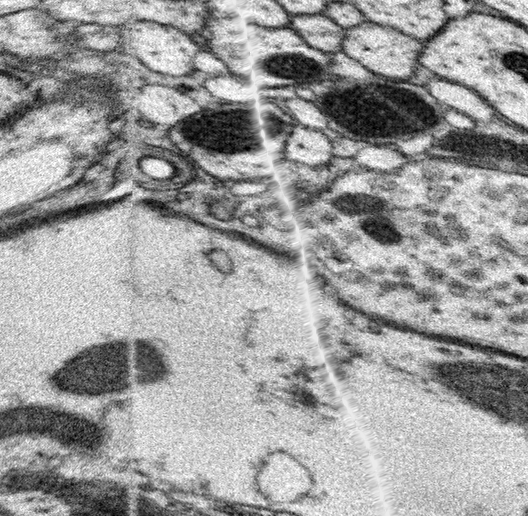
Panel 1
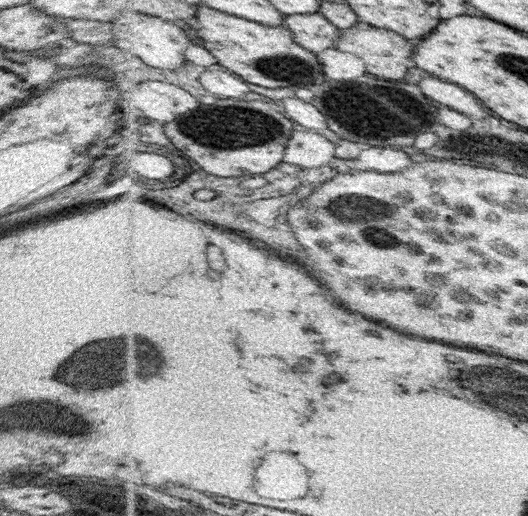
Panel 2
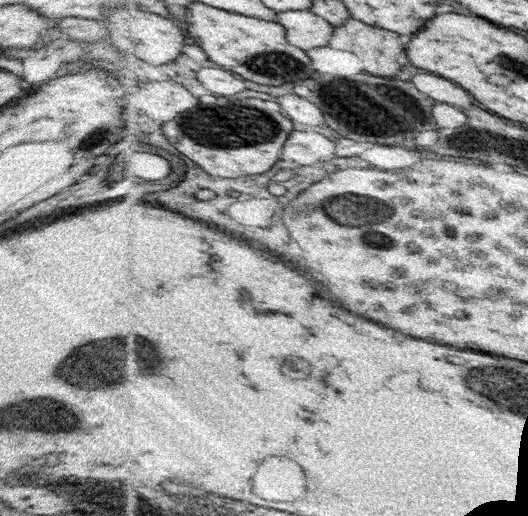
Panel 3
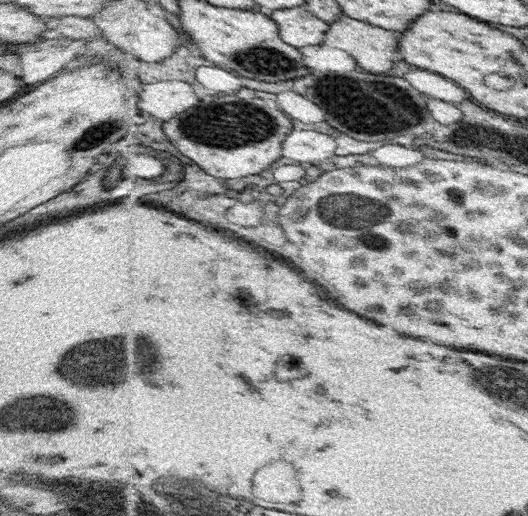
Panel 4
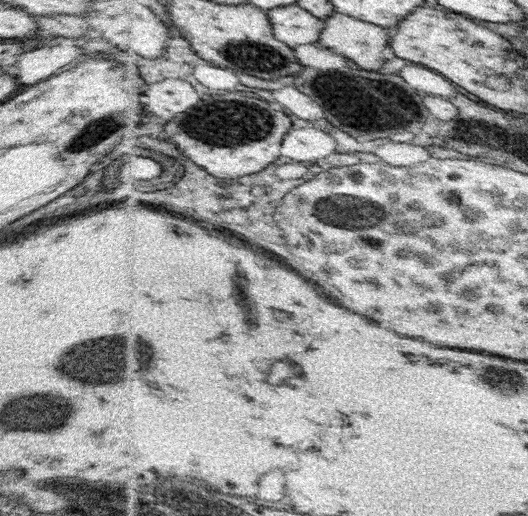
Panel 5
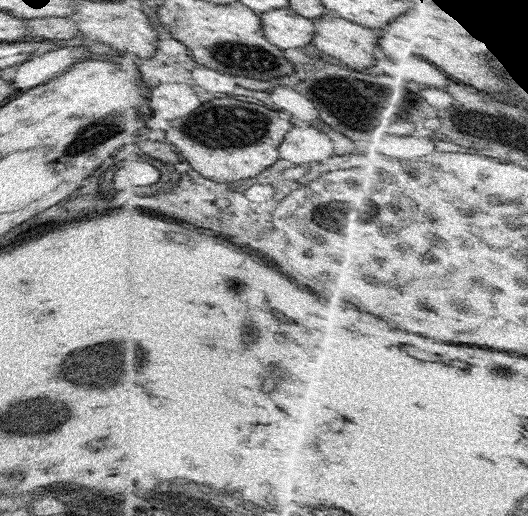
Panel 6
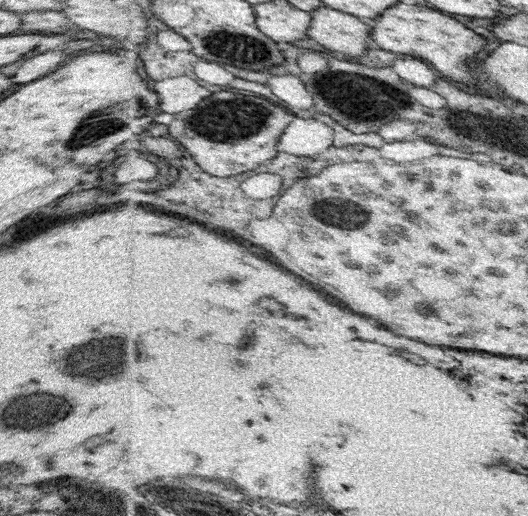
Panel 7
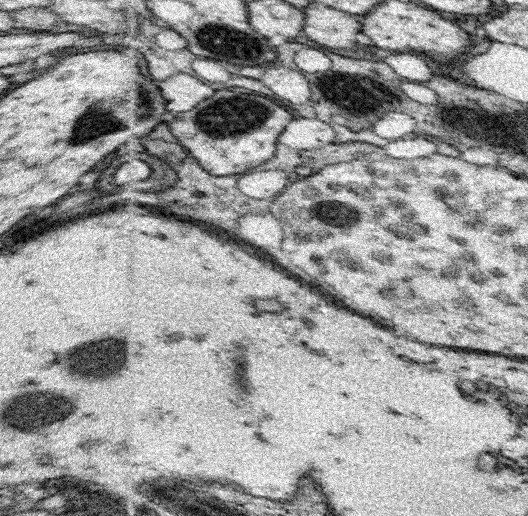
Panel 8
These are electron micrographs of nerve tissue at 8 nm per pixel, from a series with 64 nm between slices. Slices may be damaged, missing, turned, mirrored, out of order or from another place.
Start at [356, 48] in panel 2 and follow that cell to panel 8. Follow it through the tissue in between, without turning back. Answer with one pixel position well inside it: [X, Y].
[331, 28]

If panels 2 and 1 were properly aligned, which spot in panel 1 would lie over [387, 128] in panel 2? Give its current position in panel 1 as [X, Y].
[386, 124]

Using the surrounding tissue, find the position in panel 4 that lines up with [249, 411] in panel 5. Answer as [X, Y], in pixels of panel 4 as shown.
[249, 411]

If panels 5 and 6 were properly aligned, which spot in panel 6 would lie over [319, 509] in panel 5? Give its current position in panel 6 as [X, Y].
[320, 504]

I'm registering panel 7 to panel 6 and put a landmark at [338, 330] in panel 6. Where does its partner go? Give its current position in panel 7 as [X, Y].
[339, 336]

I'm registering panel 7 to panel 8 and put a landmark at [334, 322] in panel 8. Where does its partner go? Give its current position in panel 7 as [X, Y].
[334, 322]

